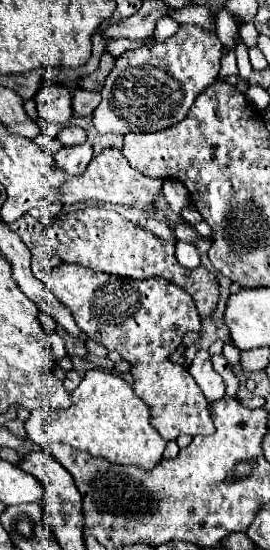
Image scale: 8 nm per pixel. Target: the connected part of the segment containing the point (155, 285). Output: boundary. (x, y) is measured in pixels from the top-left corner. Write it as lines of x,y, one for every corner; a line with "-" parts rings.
60,264
44,272
40,280
66,308
70,308
76,324
88,338
98,340
108,350
120,352
120,356
130,362
130,374
134,378
132,388
136,396
148,404
150,424
162,438
176,440
180,434
214,434
212,416
202,390
198,390
188,370
170,362
184,334
200,330
200,314
190,294
166,282
166,278
130,280
76,264

